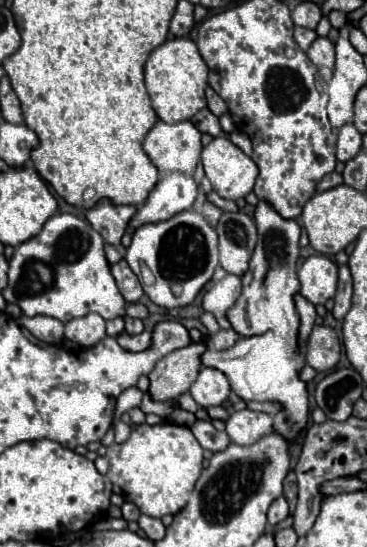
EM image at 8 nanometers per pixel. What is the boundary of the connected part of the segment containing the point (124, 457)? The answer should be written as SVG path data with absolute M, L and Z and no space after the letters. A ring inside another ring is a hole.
M173 422L133 426L129 440L111 444L105 456L109 460L109 480L117 484L143 514L153 518L177 514L187 504L187 496L195 488L203 470L203 448L187 426Z

